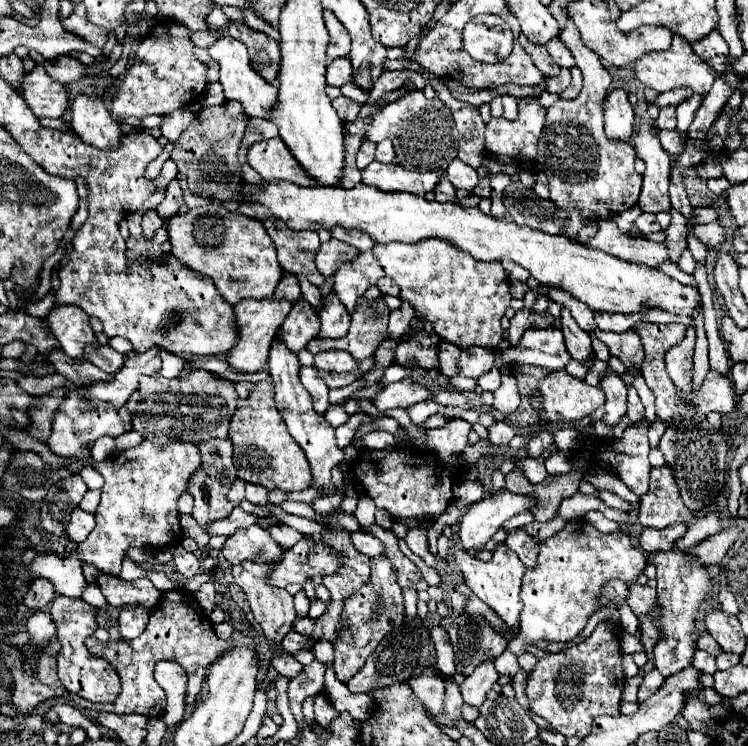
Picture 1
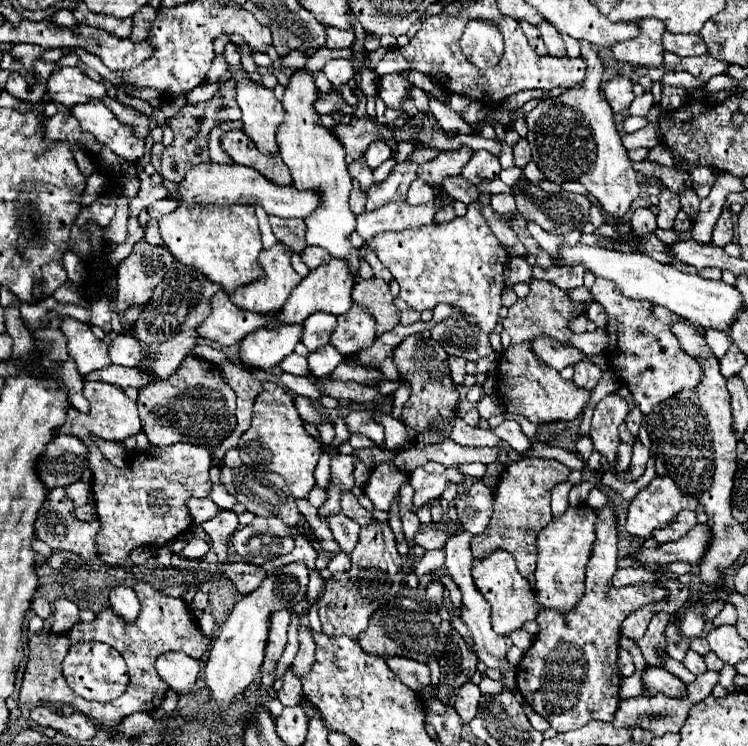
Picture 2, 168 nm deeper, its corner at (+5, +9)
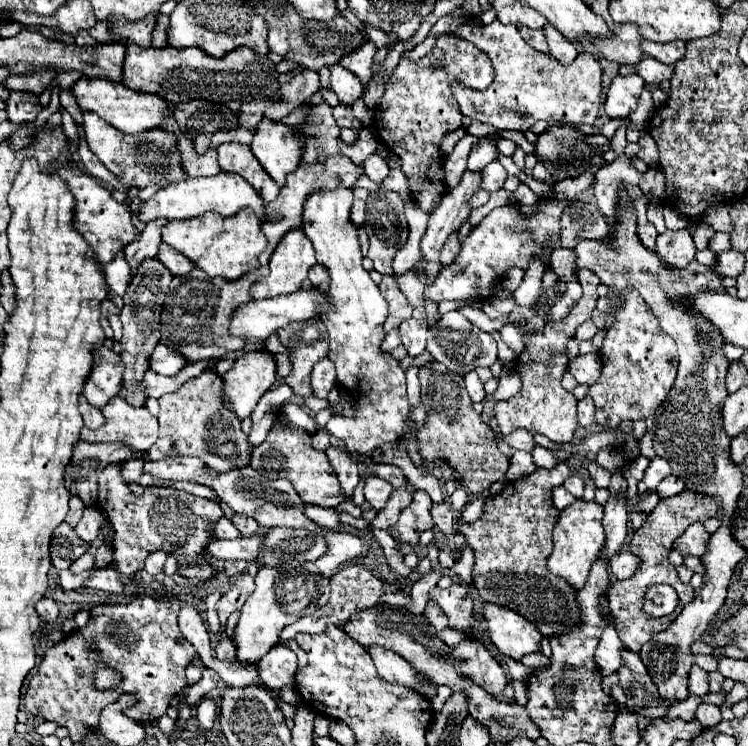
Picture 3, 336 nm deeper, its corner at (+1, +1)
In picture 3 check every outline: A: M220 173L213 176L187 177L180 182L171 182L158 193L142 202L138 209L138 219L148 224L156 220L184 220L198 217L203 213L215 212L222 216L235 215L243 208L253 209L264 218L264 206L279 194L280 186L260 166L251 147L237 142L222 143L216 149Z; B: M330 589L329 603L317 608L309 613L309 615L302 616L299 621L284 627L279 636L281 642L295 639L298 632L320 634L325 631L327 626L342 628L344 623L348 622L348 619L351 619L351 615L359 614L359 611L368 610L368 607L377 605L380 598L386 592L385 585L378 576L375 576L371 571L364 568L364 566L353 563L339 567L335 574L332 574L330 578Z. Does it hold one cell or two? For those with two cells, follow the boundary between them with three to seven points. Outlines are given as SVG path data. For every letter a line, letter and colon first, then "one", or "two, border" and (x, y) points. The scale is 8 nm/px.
A: two, border (221, 172), (239, 174), (259, 194), (259, 197), (265, 203)
B: one

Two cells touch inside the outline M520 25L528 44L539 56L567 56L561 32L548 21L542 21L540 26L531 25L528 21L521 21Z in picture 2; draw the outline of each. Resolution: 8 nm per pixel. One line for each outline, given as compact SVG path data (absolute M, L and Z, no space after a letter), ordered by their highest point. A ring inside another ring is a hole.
M521 21L520 25L522 32L524 32L526 40L530 47L532 47L533 51L535 51L539 56L549 54L547 47L545 47L545 43L542 40L539 26L531 25L528 21Z
M542 21L539 28L542 40L545 43L545 47L547 47L550 56L567 56L565 42L562 40L561 32L557 31L556 27L551 25L548 21Z

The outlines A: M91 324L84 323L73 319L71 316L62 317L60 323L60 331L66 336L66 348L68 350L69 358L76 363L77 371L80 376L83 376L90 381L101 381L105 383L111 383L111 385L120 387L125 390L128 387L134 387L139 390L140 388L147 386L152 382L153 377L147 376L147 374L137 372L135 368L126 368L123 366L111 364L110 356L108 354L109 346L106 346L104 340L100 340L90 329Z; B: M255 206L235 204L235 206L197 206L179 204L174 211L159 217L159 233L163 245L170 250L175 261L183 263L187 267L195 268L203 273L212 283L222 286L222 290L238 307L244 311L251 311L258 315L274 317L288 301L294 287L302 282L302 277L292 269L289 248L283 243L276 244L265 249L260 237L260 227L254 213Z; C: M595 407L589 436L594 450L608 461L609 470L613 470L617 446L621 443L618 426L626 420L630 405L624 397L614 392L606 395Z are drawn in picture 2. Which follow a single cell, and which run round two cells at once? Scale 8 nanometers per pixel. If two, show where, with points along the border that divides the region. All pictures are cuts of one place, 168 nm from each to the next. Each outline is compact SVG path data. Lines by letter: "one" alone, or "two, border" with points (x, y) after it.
A: two, border (111, 364), (92, 370), (85, 377)
B: two, border (264, 248), (258, 255), (258, 264), (264, 270), (264, 274), (236, 288), (229, 295)
C: one

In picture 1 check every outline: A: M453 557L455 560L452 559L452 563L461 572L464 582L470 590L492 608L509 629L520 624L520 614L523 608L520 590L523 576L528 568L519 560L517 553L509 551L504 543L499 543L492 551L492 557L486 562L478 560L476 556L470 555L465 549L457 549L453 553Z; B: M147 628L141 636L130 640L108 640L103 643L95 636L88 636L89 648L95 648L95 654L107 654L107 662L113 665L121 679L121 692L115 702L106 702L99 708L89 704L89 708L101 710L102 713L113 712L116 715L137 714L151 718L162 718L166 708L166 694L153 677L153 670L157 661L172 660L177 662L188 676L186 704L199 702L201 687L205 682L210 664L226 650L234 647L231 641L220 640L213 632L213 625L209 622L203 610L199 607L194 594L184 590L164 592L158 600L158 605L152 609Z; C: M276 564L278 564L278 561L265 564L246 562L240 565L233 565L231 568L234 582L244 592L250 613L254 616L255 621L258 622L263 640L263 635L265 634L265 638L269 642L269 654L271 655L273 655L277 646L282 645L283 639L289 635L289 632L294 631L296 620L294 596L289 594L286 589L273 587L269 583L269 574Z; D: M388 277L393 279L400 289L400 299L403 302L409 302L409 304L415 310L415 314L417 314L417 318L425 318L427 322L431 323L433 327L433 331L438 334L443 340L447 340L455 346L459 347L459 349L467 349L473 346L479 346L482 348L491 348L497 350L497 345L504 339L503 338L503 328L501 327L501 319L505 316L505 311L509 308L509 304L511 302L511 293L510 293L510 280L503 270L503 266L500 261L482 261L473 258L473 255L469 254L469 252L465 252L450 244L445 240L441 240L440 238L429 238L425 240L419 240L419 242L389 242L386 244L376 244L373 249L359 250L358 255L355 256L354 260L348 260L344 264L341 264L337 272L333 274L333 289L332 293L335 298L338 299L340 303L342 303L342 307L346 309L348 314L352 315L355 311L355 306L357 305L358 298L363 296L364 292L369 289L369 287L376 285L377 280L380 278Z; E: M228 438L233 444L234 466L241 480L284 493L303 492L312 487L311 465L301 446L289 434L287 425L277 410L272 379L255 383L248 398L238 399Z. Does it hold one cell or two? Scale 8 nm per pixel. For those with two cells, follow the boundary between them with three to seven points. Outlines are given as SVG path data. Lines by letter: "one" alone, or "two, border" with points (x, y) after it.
A: one
B: one
C: one
D: one
E: one

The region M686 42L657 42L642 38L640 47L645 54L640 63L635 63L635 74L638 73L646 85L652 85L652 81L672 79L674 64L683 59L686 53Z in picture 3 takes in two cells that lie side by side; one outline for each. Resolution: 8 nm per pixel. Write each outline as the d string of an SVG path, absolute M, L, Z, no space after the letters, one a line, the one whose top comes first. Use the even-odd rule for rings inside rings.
M642 38L642 40L640 40L640 47L642 52L646 55L650 55L653 59L657 59L660 63L674 66L676 62L683 59L686 53L686 42L687 41L681 40L657 42Z
M644 54L640 63L635 63L637 75L646 81L646 85L652 85L652 81L664 81L672 79L674 68L671 65L660 63L657 59L653 59L650 55Z

